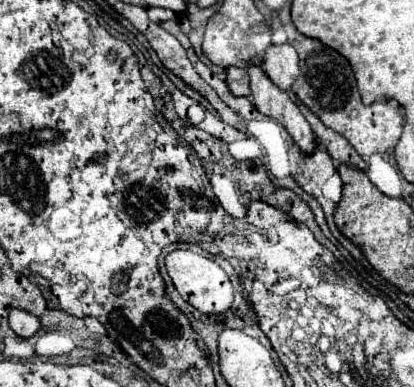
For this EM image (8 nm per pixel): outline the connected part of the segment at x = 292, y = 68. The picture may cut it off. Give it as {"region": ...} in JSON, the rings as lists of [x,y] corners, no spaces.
{"region":[[[271,45],[261,67],[279,89],[287,91],[299,77],[299,55],[293,45]]]}

